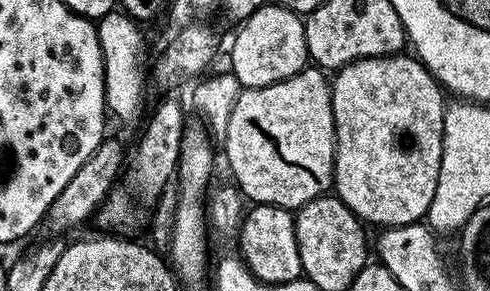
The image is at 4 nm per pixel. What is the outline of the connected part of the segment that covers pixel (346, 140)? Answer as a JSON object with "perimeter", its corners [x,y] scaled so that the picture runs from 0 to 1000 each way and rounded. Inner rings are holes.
{"perimeter":[[[806,186],[800,192],[761,192],[741,206],[722,206],[714,220],[688,237],[680,251],[673,296],[678,323],[678,405],[682,409],[682,643],[690,684],[720,722],[724,742],[749,773],[771,770],[790,784],[855,766],[882,708],[882,680],[890,667],[890,625],[898,612],[898,557],[902,553],[902,450],[906,405],[914,381],[912,361],[902,361],[906,306],[888,275],[886,258],[861,223],[859,206],[837,186]]]}

